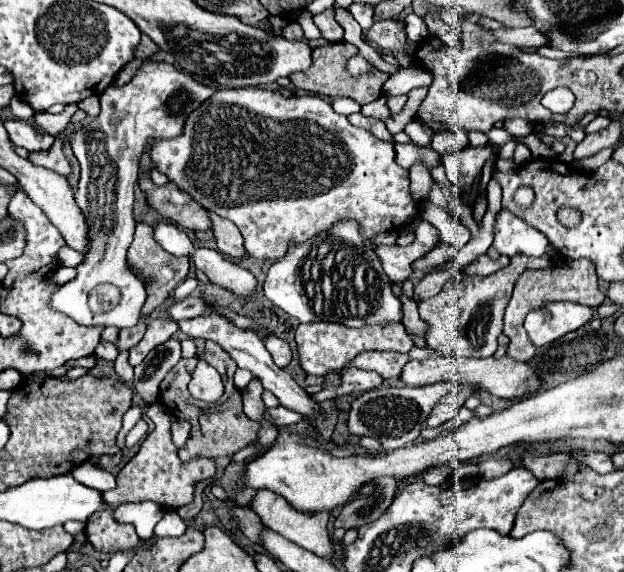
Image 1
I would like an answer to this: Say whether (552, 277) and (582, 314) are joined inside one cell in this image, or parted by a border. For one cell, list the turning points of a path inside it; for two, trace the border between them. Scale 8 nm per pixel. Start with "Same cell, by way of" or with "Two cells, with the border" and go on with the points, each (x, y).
Two cells, with the border (526, 332), (524, 321), (528, 313), (541, 309), (550, 303), (571, 301), (580, 305), (587, 305), (596, 311)

